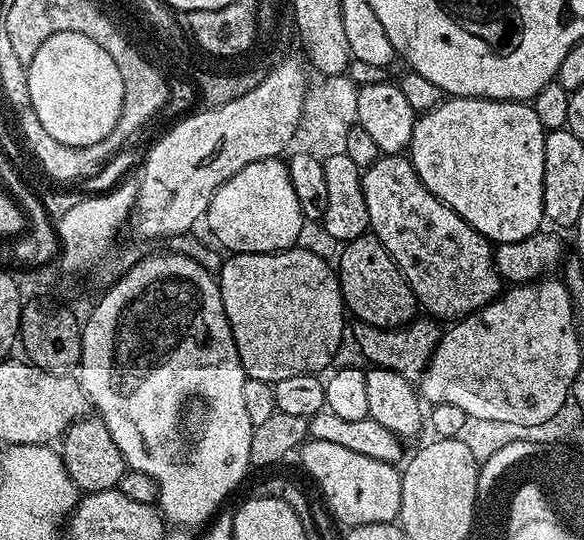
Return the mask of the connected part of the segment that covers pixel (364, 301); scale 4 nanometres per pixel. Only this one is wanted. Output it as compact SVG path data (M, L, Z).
M369 233L360 235L356 239L343 244L340 255L340 267L338 263L338 274L340 276L340 292L344 298L345 308L356 314L355 318L361 323L369 323L375 327L402 327L412 322L418 315L418 304L416 294L410 289L406 277L398 269L398 265L392 259L390 253L378 241L375 235Z

